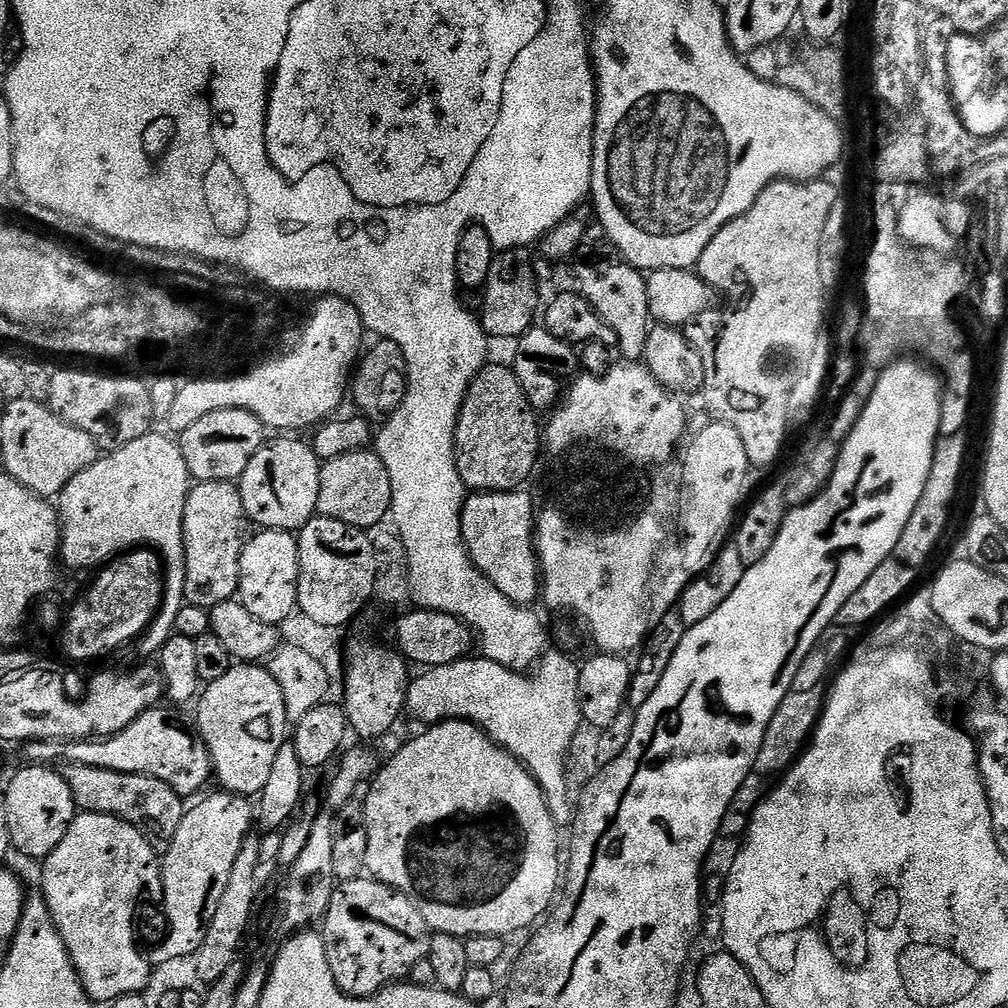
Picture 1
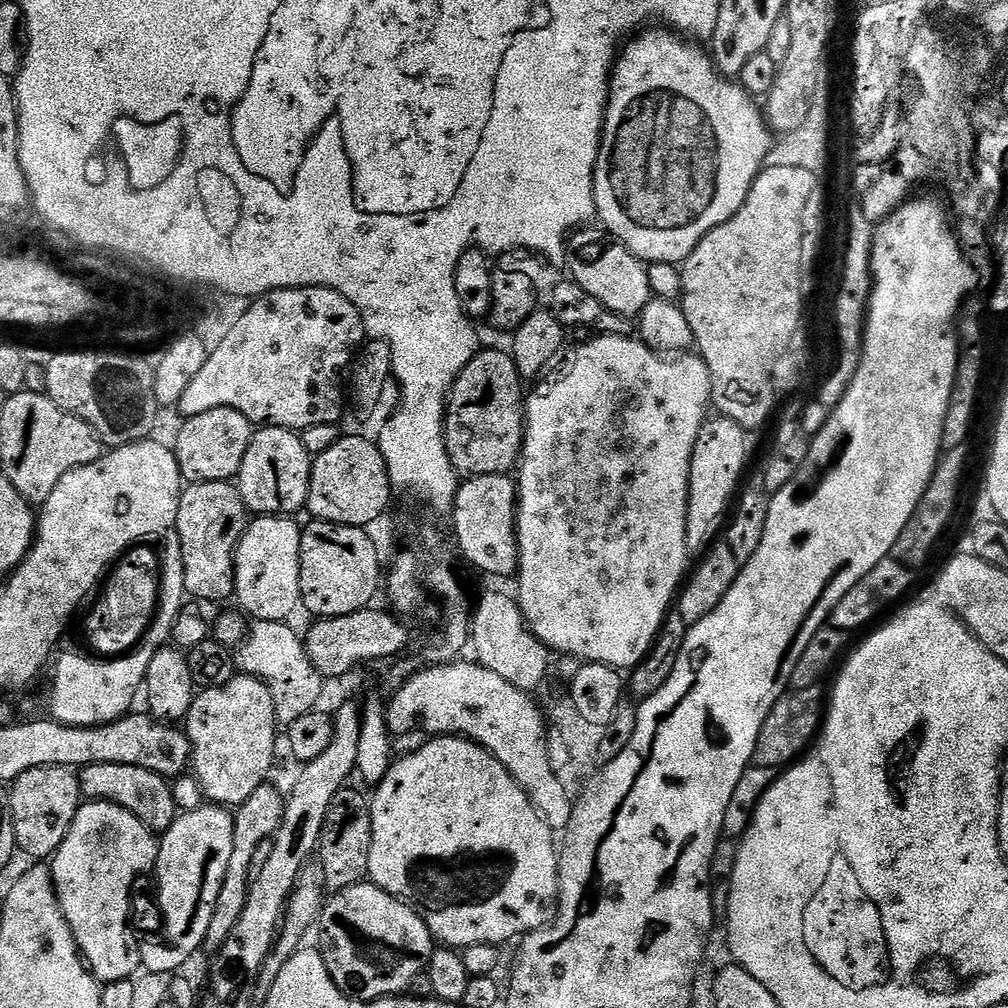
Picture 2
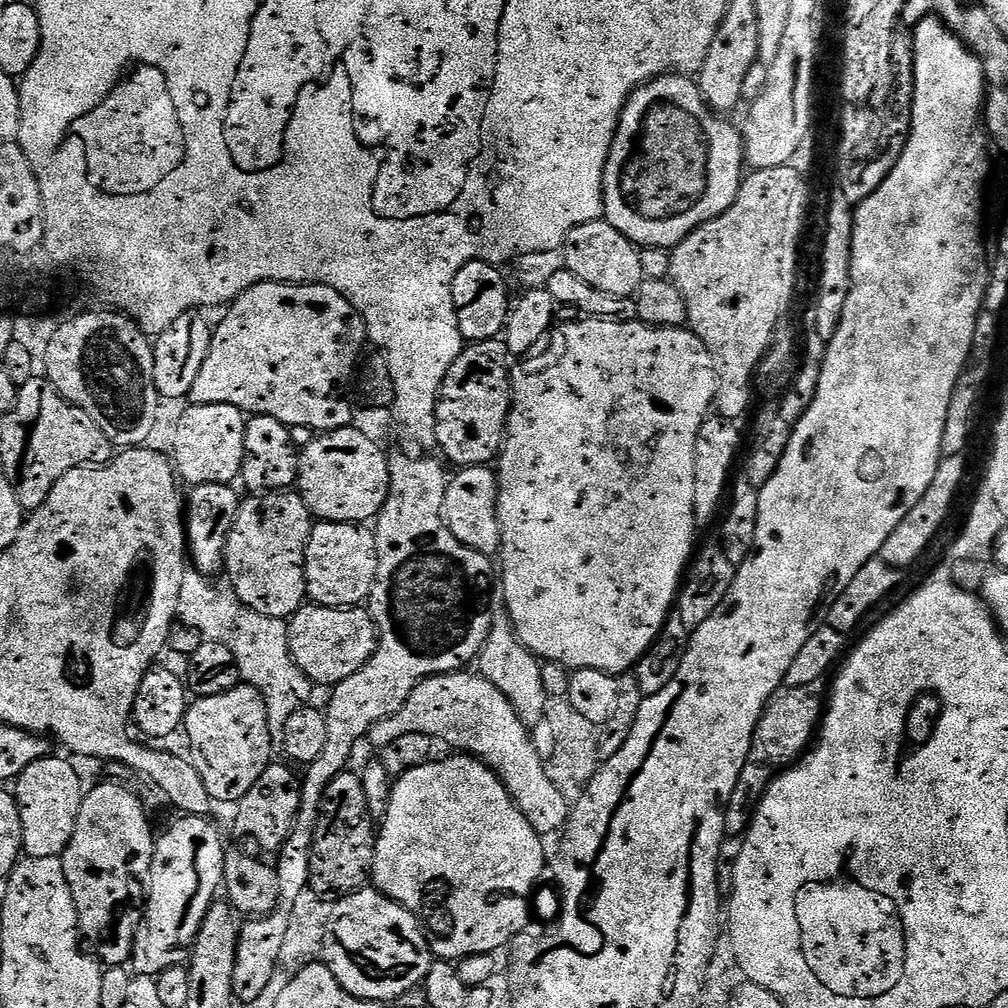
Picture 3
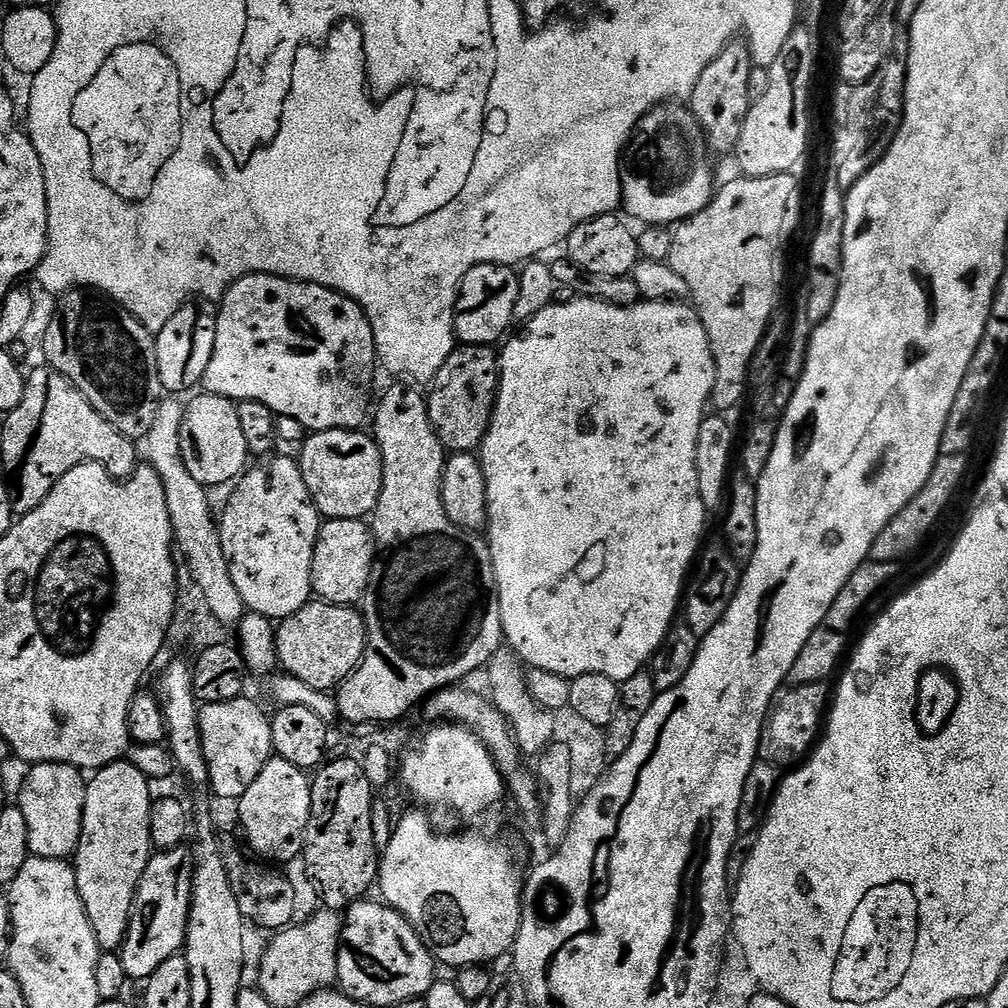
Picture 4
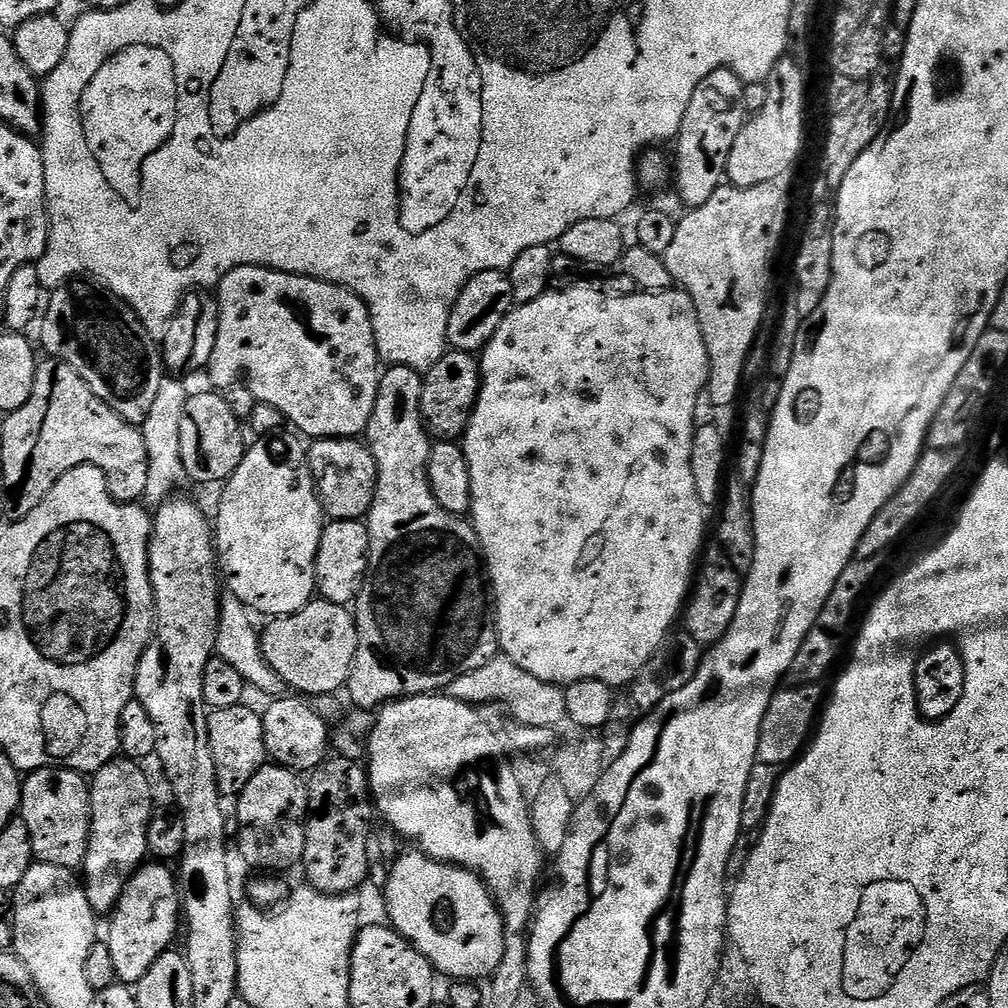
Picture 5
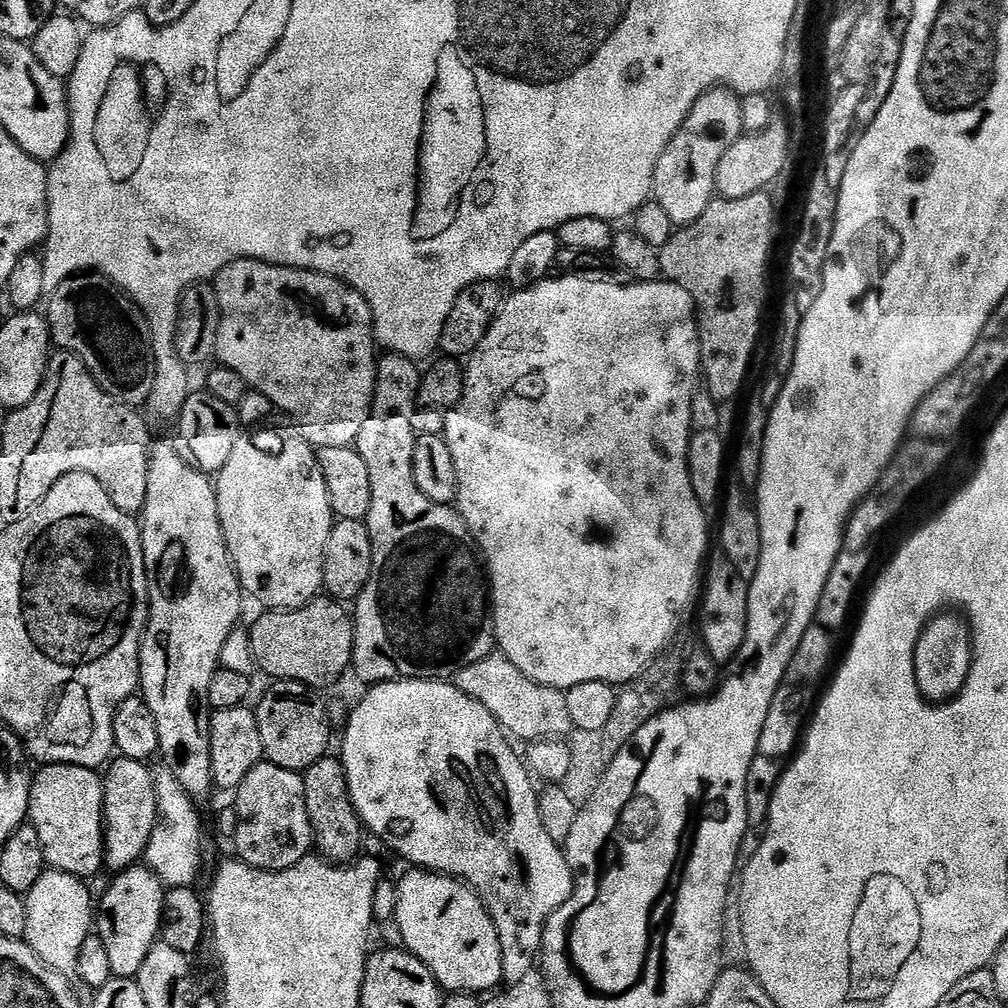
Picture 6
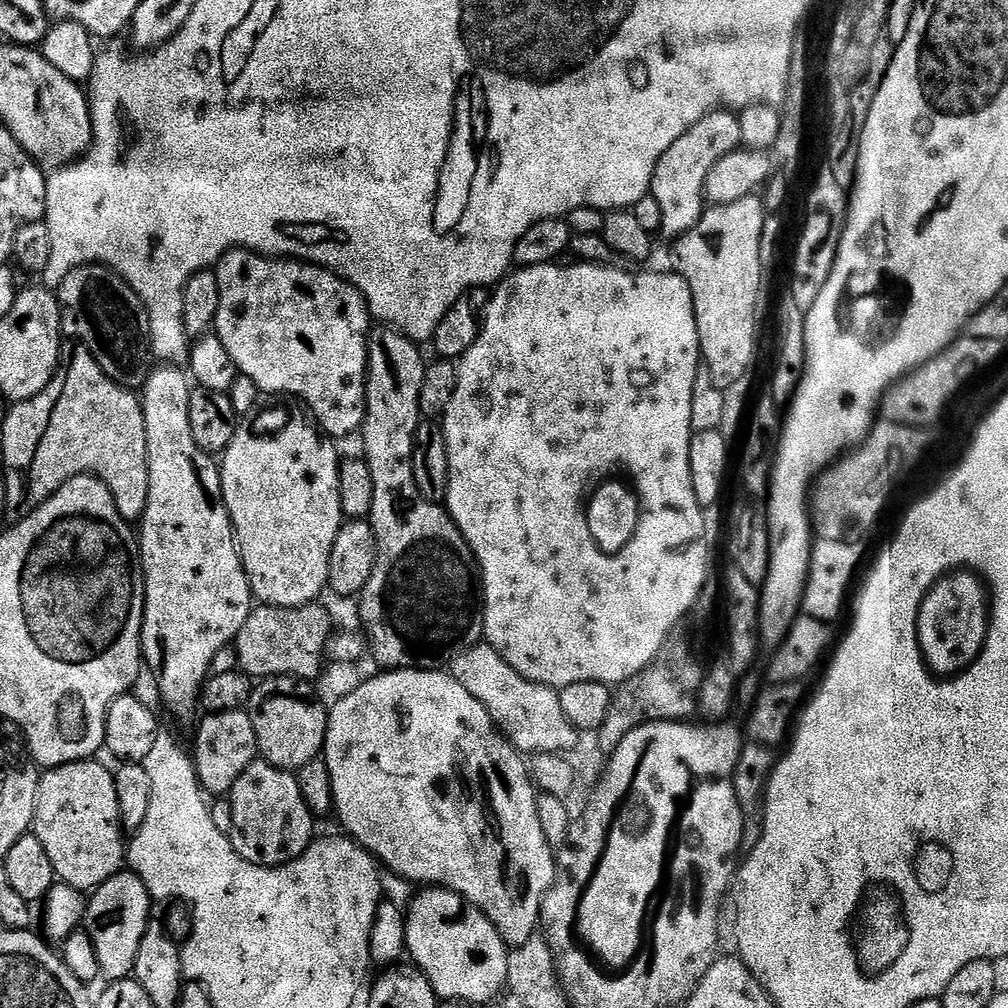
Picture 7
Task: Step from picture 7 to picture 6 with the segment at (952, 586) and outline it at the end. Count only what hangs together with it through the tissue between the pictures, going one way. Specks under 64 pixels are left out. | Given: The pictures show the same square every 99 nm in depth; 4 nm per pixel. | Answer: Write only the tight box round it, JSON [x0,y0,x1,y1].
[914,610,972,704]

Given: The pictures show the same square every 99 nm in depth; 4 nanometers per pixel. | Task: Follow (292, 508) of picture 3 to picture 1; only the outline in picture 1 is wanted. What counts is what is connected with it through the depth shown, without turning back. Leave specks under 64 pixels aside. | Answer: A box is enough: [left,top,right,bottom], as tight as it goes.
[238,528,298,625]

